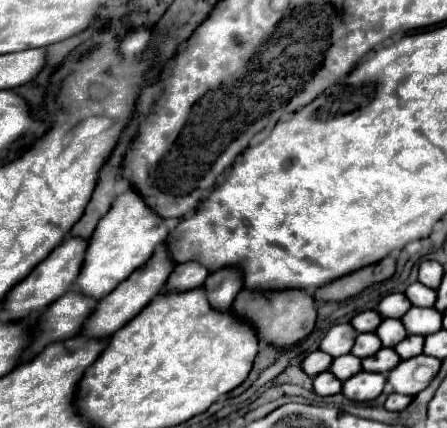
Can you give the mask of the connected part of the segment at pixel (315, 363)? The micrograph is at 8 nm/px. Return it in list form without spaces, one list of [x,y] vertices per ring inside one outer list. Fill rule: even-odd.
[[[314,351],[314,353],[310,353],[310,355],[304,357],[304,361],[300,363],[300,367],[302,367],[302,371],[304,371],[306,375],[316,377],[318,373],[328,371],[328,369],[330,369],[330,363],[332,363],[332,357],[330,357],[328,353],[324,353],[324,351]]]

